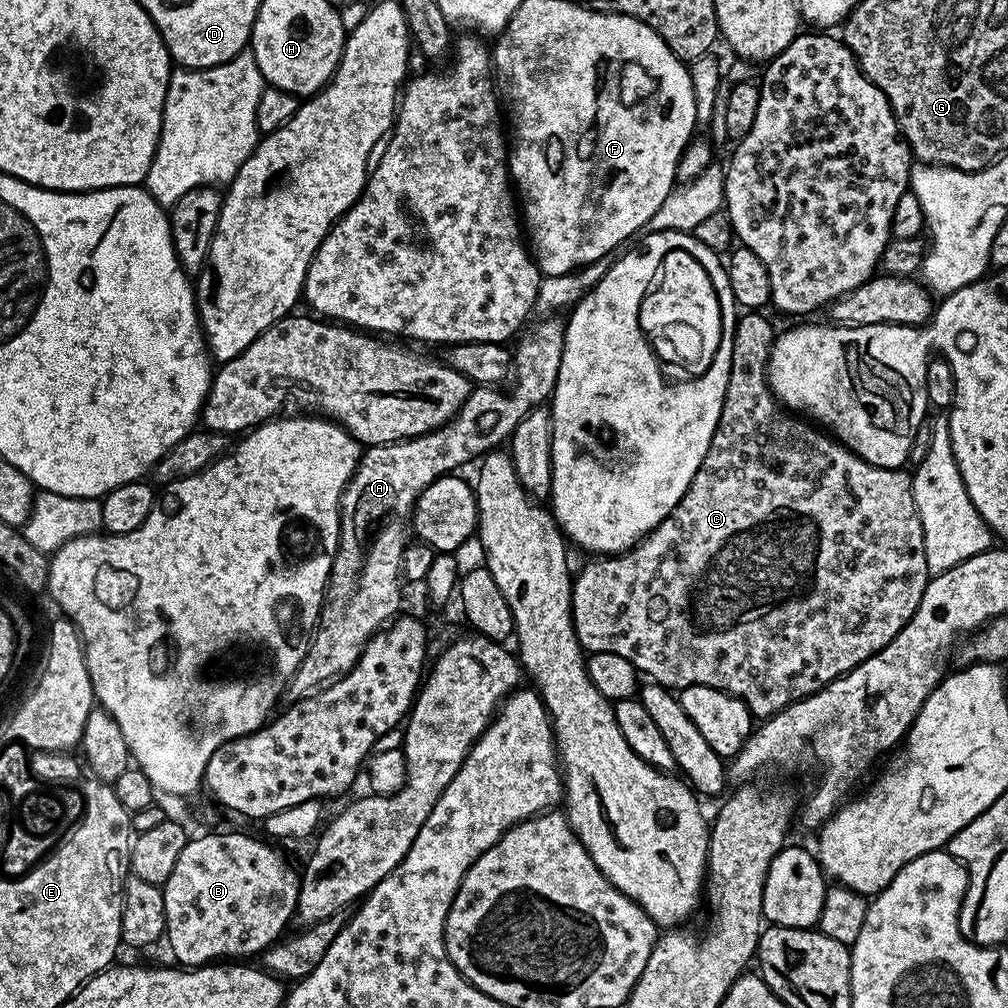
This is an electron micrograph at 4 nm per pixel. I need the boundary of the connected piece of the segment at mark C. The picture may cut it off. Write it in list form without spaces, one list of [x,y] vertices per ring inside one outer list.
[[[748,310],[736,321],[730,378],[726,382],[722,414],[718,418],[714,438],[710,438],[710,450],[706,450],[706,458],[702,458],[698,474],[694,474],[678,506],[630,551],[589,559],[592,561],[580,573],[575,573],[572,582],[572,621],[580,647],[585,653],[619,654],[636,667],[637,673],[645,677],[648,675],[649,681],[663,684],[669,690],[710,686],[728,692],[737,696],[756,718],[775,716],[795,700],[805,700],[819,688],[825,688],[838,677],[845,676],[851,668],[866,662],[866,658],[881,652],[900,633],[902,626],[910,622],[914,610],[918,610],[918,602],[922,602],[922,594],[930,579],[922,518],[912,493],[913,477],[898,468],[879,468],[867,464],[839,440],[825,434],[807,419],[793,414],[777,400],[772,387],[768,385],[768,359],[772,353],[774,331],[764,315],[760,310]]]

